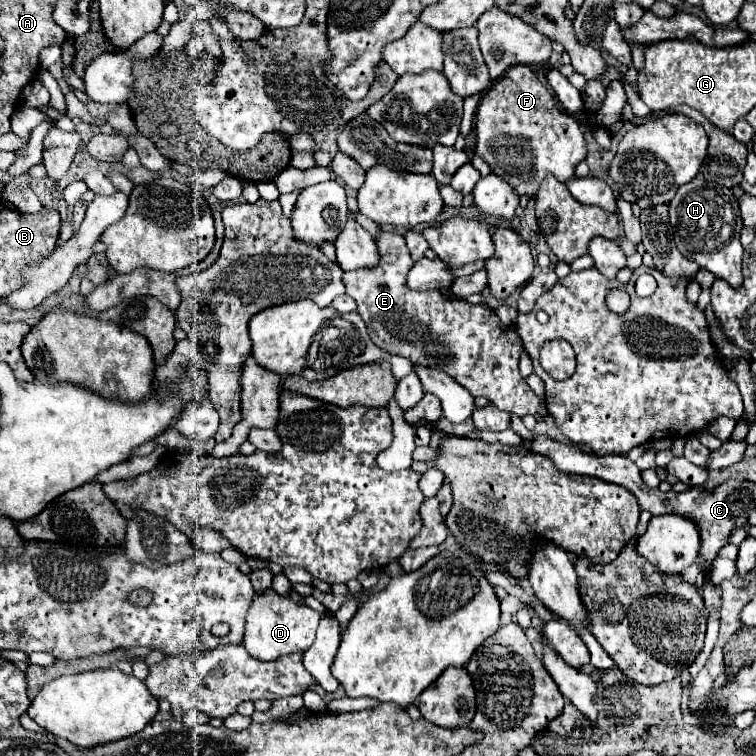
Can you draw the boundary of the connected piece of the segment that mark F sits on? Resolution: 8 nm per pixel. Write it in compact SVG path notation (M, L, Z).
M513 66L483 94L475 132L475 152L491 166L491 172L513 184L519 196L527 194L533 198L547 174L553 174L559 182L573 178L575 166L587 154L579 122L557 104L549 88L529 66Z

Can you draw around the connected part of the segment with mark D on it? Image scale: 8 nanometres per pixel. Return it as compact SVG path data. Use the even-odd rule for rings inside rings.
M273 588L257 592L247 612L247 628L243 646L259 660L277 660L293 652L305 652L313 640L319 624L319 612L307 608L303 602L295 602L291 596L281 596Z

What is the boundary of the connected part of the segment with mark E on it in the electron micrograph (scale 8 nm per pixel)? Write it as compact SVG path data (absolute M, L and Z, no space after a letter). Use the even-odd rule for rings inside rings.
M381 230L379 236L375 236L375 244L379 248L381 262L371 268L357 268L343 276L343 284L347 288L347 294L357 302L357 312L363 318L371 342L385 350L387 354L397 354L413 362L413 366L421 368L435 368L443 370L451 378L455 378L457 384L461 384L465 390L471 392L471 396L487 398L493 406L499 410L507 410L515 416L533 414L539 418L539 408L543 406L543 398L535 396L531 388L527 386L525 378L519 372L519 356L521 356L521 340L517 338L517 332L513 326L505 326L495 310L487 306L473 306L463 300L447 300L441 292L417 292L407 286L407 274L413 268L413 258L409 254L409 248L405 246L405 238L397 232L385 232Z

